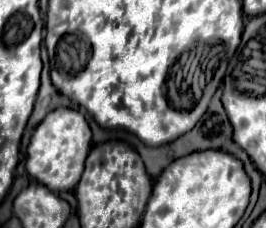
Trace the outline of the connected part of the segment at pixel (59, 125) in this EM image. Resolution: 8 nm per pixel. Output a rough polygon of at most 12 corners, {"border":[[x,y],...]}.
{"border":[[53,109],[27,147],[27,173],[51,191],[79,183],[91,129]]}

